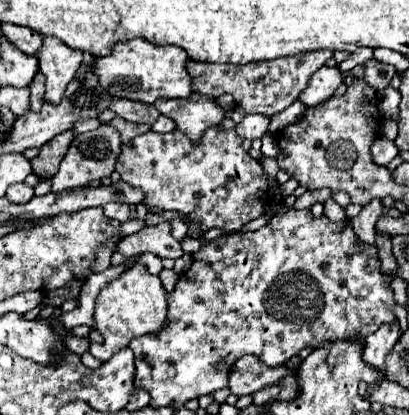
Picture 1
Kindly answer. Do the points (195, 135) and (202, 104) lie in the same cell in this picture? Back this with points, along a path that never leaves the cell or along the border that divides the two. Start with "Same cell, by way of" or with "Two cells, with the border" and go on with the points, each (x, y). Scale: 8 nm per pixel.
Same cell, by way of (194, 120)

